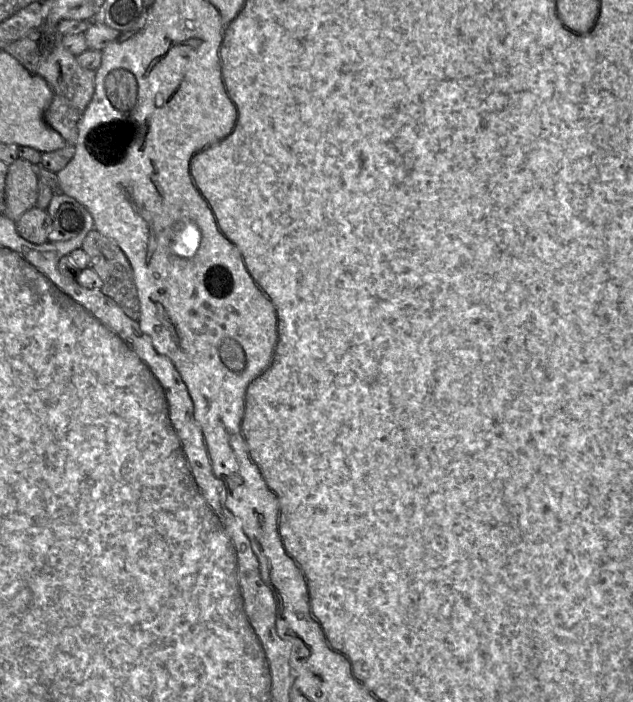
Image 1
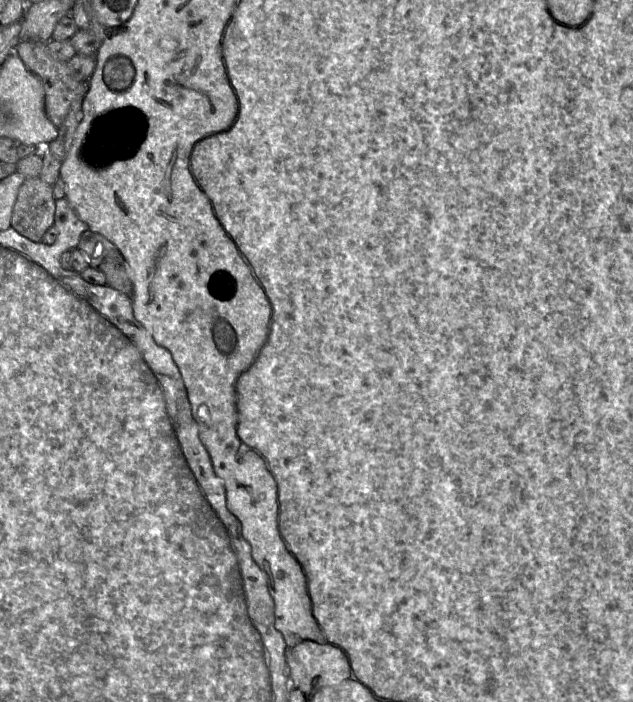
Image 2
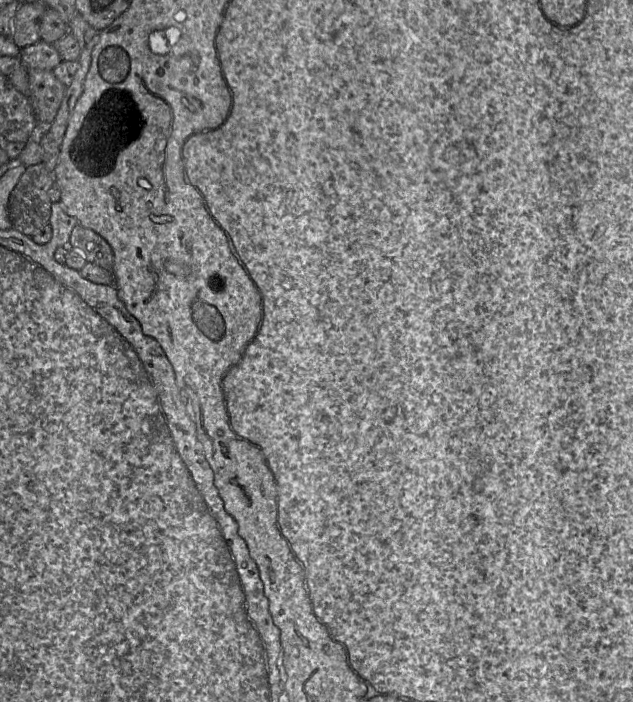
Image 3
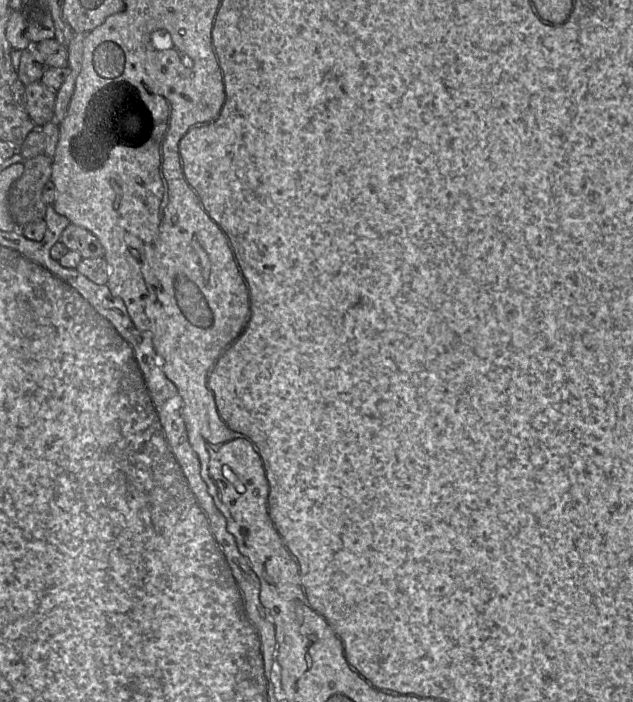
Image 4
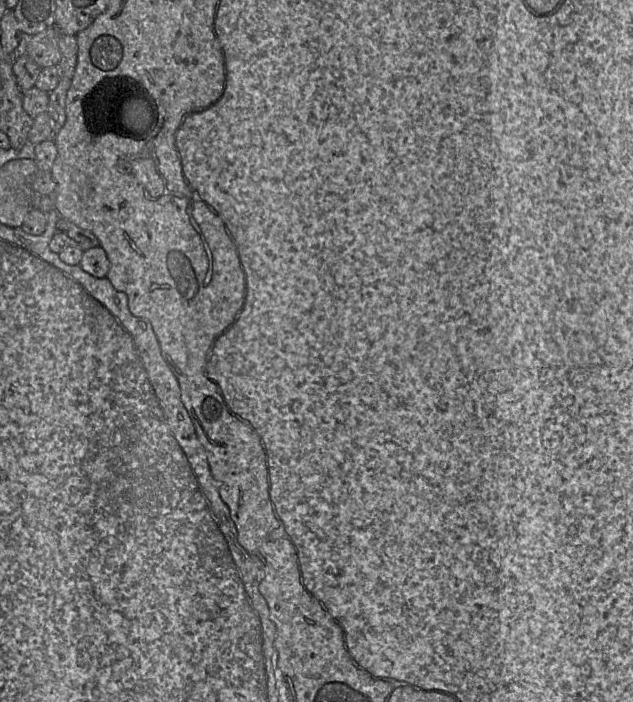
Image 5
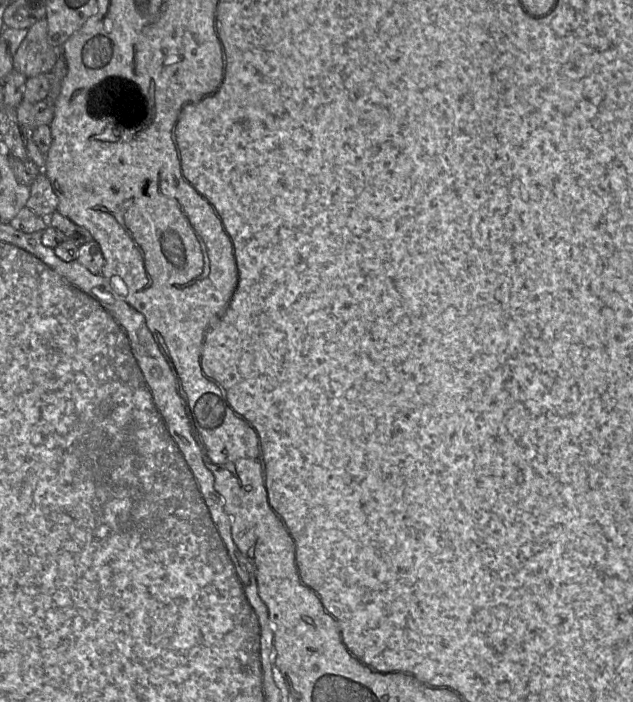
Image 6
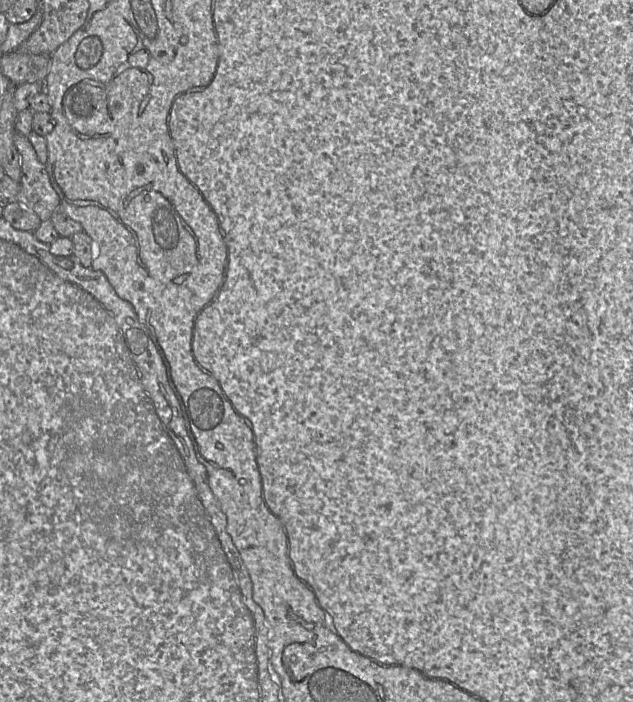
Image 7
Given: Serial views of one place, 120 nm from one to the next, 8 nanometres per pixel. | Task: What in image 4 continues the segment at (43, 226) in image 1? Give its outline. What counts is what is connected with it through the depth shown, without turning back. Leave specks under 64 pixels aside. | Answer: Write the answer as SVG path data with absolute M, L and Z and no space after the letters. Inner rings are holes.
M42 153L25 160L24 164L23 174L8 193L9 212L19 228L45 219L47 204L42 198L42 191L51 178L52 158Z

